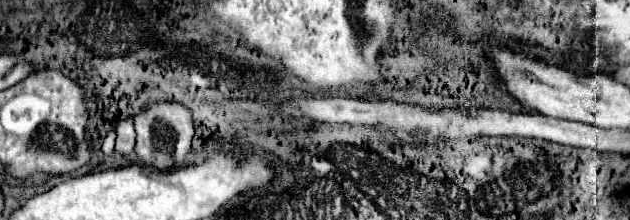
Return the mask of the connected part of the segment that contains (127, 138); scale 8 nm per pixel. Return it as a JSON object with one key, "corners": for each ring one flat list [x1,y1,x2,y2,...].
{"corners":[[133,120,121,122,117,128,117,142,115,142,115,152,121,156,129,156,135,146,135,130,133,130]]}

